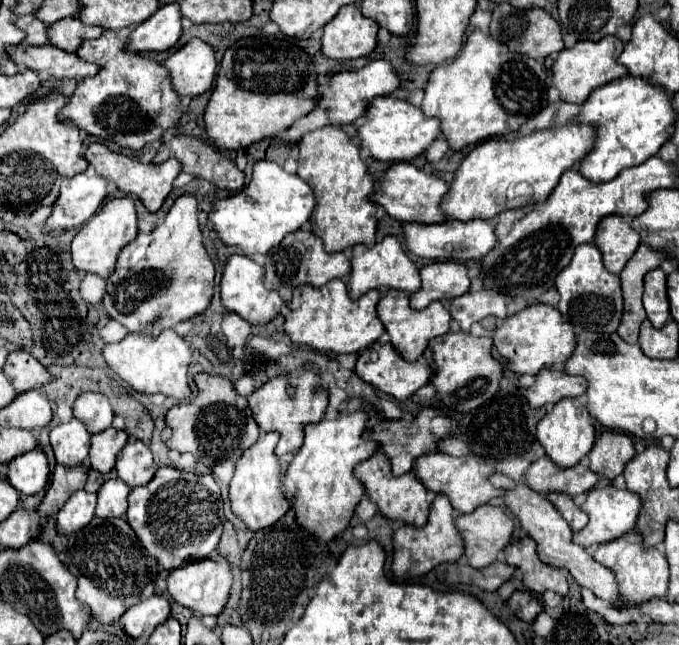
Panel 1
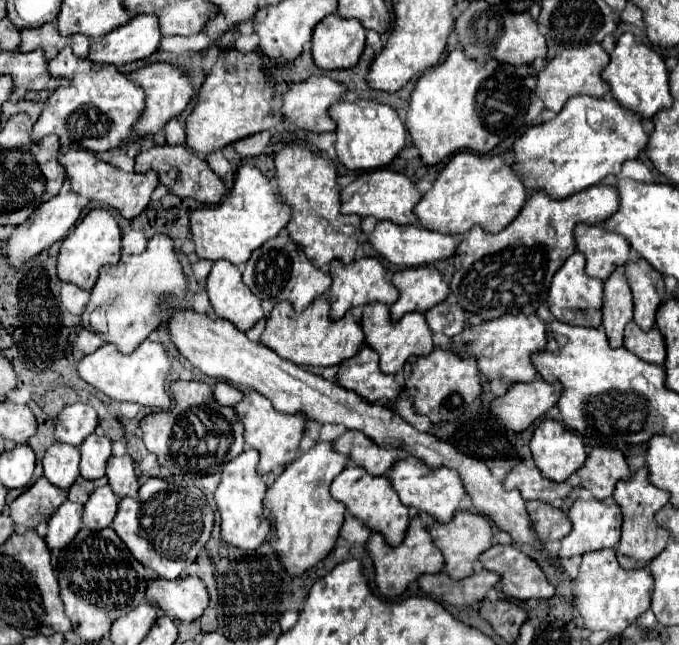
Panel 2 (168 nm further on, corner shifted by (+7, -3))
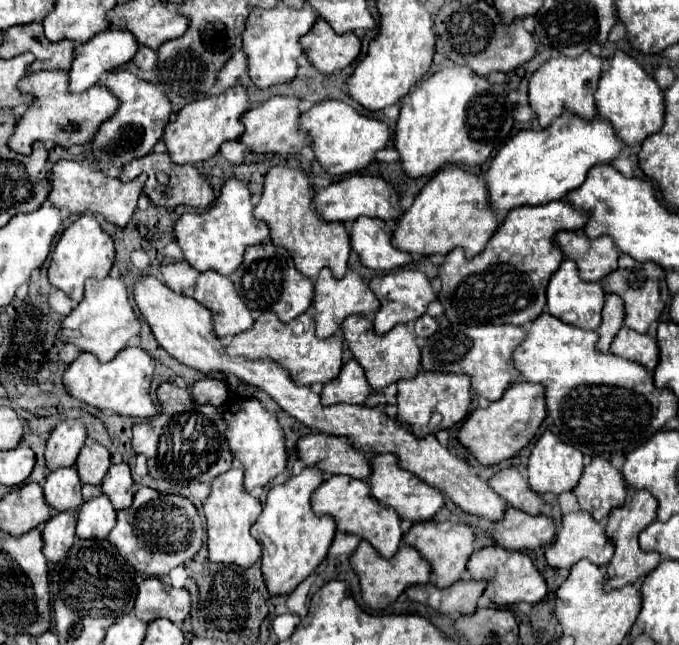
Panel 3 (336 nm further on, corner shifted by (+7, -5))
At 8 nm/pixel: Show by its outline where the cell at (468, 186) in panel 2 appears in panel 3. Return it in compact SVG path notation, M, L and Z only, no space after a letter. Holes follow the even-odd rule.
M447 166L437 172L415 198L413 206L403 212L395 230L395 246L413 254L447 254L453 248L463 248L471 258L479 254L503 220L491 212L487 204L485 180L461 166Z

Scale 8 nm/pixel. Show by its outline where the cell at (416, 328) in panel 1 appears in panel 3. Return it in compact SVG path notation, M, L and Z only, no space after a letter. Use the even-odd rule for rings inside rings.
M353 314L353 316L345 318L341 330L343 330L343 338L345 338L349 350L353 352L353 358L359 360L359 364L363 364L367 382L371 384L373 390L385 388L401 378L409 378L419 372L421 350L415 342L415 334L407 328L407 324L399 324L387 334L375 334L373 322L367 316Z

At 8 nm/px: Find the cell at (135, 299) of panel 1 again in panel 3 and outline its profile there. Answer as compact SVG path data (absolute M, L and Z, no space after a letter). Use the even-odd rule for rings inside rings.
M107 276L103 280L87 280L85 284L85 296L79 302L79 306L63 320L61 328L79 330L81 336L73 340L81 350L93 352L101 362L109 362L117 356L119 350L127 346L127 342L141 332L141 322L133 310L133 304L127 294L125 280L121 276L113 278Z

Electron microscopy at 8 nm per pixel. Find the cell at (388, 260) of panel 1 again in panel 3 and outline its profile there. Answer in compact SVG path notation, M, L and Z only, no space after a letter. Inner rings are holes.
M323 268L317 276L317 280L315 280L313 306L317 310L317 314L313 316L315 324L317 324L315 332L319 332L321 338L327 338L327 336L335 334L347 316L351 316L351 314L371 316L381 308L377 296L367 288L367 282L357 272L347 272L341 280L337 280L329 268Z

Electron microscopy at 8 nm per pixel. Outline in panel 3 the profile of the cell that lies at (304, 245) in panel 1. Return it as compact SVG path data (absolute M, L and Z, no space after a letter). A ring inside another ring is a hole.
M271 242L247 248L243 264L231 274L231 280L233 280L239 296L243 296L249 310L275 312L281 318L281 322L289 322L295 316L307 312L311 308L313 296L315 296L313 280L309 280L295 268L289 252L285 248L279 248Z

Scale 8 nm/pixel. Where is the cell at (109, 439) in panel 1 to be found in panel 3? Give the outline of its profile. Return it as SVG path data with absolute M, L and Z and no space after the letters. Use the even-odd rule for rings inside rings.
M91 442L81 448L75 468L83 484L101 484L103 476L107 474L111 464L111 454L99 442Z

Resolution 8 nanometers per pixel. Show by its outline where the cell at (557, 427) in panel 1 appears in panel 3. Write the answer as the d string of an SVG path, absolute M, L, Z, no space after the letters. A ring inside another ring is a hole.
M545 430L535 442L529 458L529 486L541 494L561 494L573 490L583 472L583 454L573 444L559 440L551 430Z

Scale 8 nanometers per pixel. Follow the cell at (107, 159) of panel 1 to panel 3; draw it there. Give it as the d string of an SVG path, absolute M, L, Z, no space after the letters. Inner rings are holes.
M59 160L49 176L53 190L49 194L51 204L59 208L69 208L75 214L103 214L111 224L115 226L127 226L135 208L137 200L143 192L143 176L131 180L131 182L121 182L117 178L109 178L101 170L97 170L93 164L83 164L81 160Z

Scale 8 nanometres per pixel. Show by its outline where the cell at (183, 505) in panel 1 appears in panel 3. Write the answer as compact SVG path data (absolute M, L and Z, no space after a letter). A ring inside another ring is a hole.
M139 488L129 508L117 512L117 526L109 534L109 542L117 546L119 554L137 570L149 576L163 578L175 566L185 564L187 552L199 552L203 544L203 522L191 500L175 494L161 494L153 488ZM179 548L187 548L179 550ZM183 552L183 554L181 554Z

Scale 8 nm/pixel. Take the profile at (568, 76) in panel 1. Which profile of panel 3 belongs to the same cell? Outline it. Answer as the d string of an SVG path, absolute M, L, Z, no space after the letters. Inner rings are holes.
M583 52L581 56L575 56L575 58L559 56L555 60L549 60L531 76L529 104L535 108L541 128L547 128L563 112L563 108L577 112L585 120L597 118L597 102L593 94L597 88L597 80L601 76L601 66L603 66L603 60L599 56L593 56L591 52Z

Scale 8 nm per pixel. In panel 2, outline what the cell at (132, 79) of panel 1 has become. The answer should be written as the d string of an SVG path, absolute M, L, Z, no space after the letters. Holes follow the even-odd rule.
M63 48L53 60L49 60L47 72L53 78L67 78L69 86L55 90L47 98L43 112L31 130L31 142L37 142L47 134L57 134L99 154L125 146L133 124L143 112L143 90L139 90L139 86L115 66L103 66L97 70L85 58L75 58L71 48Z

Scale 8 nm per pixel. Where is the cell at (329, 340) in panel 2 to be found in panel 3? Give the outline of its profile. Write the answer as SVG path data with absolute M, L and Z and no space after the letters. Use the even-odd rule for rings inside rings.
M263 312L261 318L255 320L255 326L247 332L241 332L233 338L233 342L227 346L229 354L245 356L249 360L257 358L271 358L279 362L285 370L291 372L297 384L311 386L311 384L327 384L331 378L335 378L343 366L343 336L333 334L329 338L319 338L315 334L315 320L309 312L297 316L291 322L281 322L275 312Z

